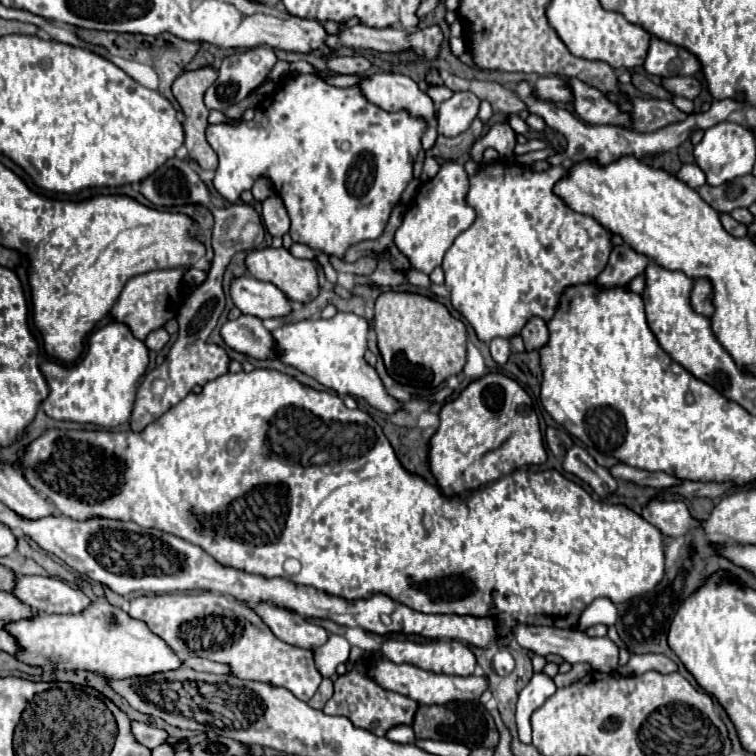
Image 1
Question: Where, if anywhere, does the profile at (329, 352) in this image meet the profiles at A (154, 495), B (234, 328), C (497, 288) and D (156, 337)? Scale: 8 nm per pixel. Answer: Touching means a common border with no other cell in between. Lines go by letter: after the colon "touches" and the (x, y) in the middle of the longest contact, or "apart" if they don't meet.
A: touches (334, 392)
B: touches (273, 343)
C: apart
D: apart

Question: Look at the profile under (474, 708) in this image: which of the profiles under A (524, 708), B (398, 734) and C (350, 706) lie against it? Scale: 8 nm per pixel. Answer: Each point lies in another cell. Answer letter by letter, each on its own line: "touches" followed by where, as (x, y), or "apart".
A: apart
B: touches (413, 732)
C: touches (414, 714)

